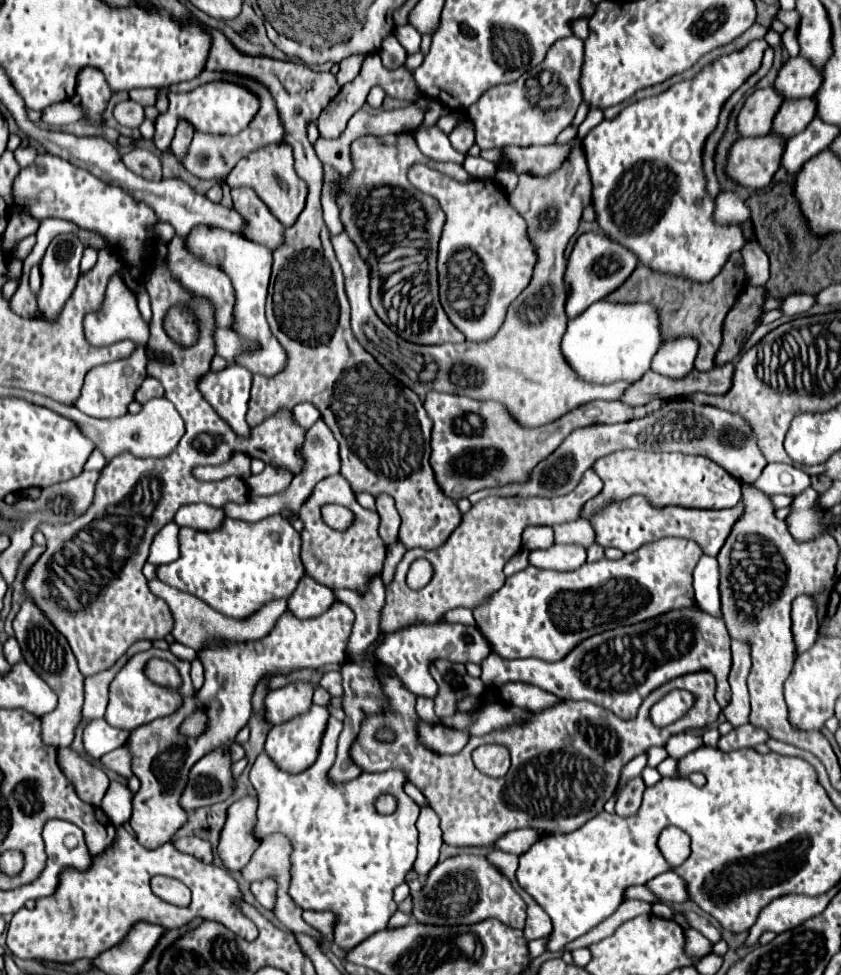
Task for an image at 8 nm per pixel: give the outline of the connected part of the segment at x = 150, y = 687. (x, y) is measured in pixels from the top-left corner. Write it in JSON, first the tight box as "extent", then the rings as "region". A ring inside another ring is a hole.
{"extent":[104,649,194,731],"region":[[[148,649],[148,651],[142,651],[142,653],[136,653],[132,659],[128,659],[128,663],[120,669],[120,673],[114,677],[114,681],[110,683],[110,703],[108,703],[108,709],[106,709],[106,715],[104,719],[112,725],[112,727],[118,727],[118,729],[126,729],[126,731],[132,731],[136,727],[142,727],[150,721],[154,721],[156,717],[166,717],[166,715],[172,715],[178,711],[178,707],[182,705],[182,699],[184,697],[192,697],[194,695],[194,687],[192,687],[192,681],[190,681],[190,663],[182,661],[182,659],[176,659],[170,651],[162,651],[162,649]],[[152,657],[160,657],[160,659],[166,659],[170,661],[172,665],[176,665],[176,669],[180,671],[182,675],[182,685],[178,689],[168,689],[168,687],[162,687],[162,685],[154,685],[146,675],[144,675],[144,667],[146,663],[152,659]]]}

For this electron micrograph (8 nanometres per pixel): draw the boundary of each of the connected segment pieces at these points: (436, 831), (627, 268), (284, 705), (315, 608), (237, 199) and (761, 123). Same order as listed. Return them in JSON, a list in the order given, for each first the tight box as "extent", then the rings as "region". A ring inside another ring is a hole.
[{"extent":[406,807,444,883],"region":[[[422,807],[420,817],[416,821],[418,833],[420,833],[420,845],[418,845],[418,859],[414,863],[414,871],[406,875],[406,883],[416,879],[418,875],[424,877],[440,857],[440,847],[444,845],[442,831],[440,831],[440,821],[438,815],[430,807]],[[418,873],[418,875],[416,875]]]},{"extent":[566,231,638,319],"region":[[[592,231],[580,235],[572,249],[572,255],[568,259],[568,269],[566,269],[566,285],[570,287],[570,297],[566,303],[568,319],[578,317],[588,305],[616,291],[616,287],[620,287],[620,283],[624,283],[624,279],[632,275],[636,265],[638,265],[636,255],[632,255],[632,251],[628,251],[624,245],[608,239],[608,235],[592,233]]]},{"extent":[264,681,314,725],"region":[[[290,681],[288,685],[270,691],[264,699],[266,713],[264,719],[270,725],[280,725],[312,707],[314,685],[308,681]]]},{"extent":[286,575,338,619],"region":[[[304,575],[296,591],[288,597],[286,611],[290,611],[298,619],[310,619],[322,615],[322,611],[328,611],[334,601],[338,601],[334,591],[316,583],[310,575]]]},{"extent":[232,187,284,251],"region":[[[250,187],[232,189],[234,209],[248,219],[248,231],[242,231],[242,237],[252,243],[260,243],[270,251],[276,251],[284,243],[284,225],[270,213],[270,209],[256,197]]]},{"extent":[738,87,782,137],"region":[[[772,87],[756,89],[744,103],[740,111],[738,131],[742,137],[766,135],[772,129],[772,119],[782,105],[782,97]]]}]

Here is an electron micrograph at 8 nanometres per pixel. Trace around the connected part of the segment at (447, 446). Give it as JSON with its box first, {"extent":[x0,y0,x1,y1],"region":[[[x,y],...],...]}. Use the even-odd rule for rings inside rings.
{"extent":[424,391,660,499],"region":[[[430,391],[424,399],[424,409],[434,423],[430,465],[442,491],[452,499],[462,499],[484,487],[498,487],[514,481],[522,483],[530,477],[530,471],[544,457],[548,457],[576,427],[632,421],[650,415],[652,411],[660,409],[660,405],[660,401],[652,401],[642,407],[630,407],[622,401],[590,401],[548,425],[524,427],[516,423],[512,415],[508,415],[508,409],[502,403],[476,401],[470,397]]]}

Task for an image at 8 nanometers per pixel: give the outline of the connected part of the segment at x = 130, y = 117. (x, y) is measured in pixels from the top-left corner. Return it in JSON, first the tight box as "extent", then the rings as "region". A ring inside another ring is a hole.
{"extent":[114,101,144,129],"region":[[[120,101],[116,107],[114,107],[114,119],[124,125],[124,127],[132,127],[136,129],[142,121],[144,121],[144,109],[134,103],[134,101]]]}

